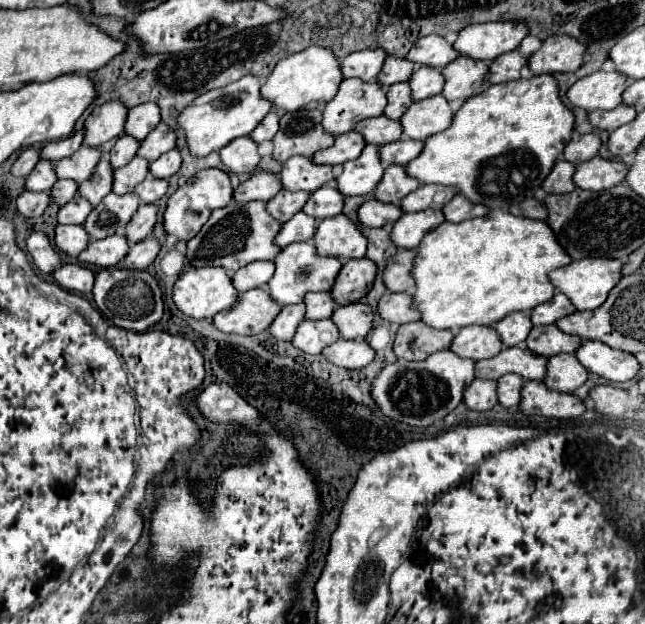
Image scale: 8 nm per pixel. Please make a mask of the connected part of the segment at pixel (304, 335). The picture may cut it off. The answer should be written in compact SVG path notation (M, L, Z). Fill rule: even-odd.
M321 319L321 321L301 321L291 343L293 343L293 347L301 349L303 353L317 355L327 345L335 343L337 339L341 339L341 335L339 335L337 327L333 325L333 321Z

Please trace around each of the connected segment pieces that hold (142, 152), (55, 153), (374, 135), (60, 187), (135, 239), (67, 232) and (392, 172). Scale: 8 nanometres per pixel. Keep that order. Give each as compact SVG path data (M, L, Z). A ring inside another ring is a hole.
M159 123L145 137L145 141L141 143L137 155L147 159L147 161L155 161L159 155L163 155L163 153L167 153L171 149L175 149L175 133L165 123Z
M83 131L73 133L69 139L59 139L59 141L49 141L41 145L41 157L49 159L49 161L57 161L57 159L65 159L69 155L73 155L83 143Z
M385 115L359 121L359 125L355 125L355 131L359 131L359 135L363 135L365 143L379 145L379 147L387 145L387 143L393 143L393 141L399 141L401 133L403 133L401 123L393 121Z
M59 179L59 181L51 187L51 191L49 191L51 201L55 201L57 205L65 205L65 203L71 201L75 195L77 195L77 183L71 181L71 179Z
M139 205L139 209L135 211L135 217L131 217L131 221L125 225L127 241L131 245L143 241L151 233L155 221L157 221L157 207L155 205Z
M57 225L55 227L55 247L69 255L77 257L89 243L89 237L83 229L83 225Z
M391 165L385 169L381 181L375 187L375 199L381 203L399 203L403 197L413 193L419 187L419 181L411 179L403 167Z

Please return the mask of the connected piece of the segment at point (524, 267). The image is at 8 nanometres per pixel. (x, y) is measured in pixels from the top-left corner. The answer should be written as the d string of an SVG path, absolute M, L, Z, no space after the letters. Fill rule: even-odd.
M503 209L489 211L487 217L467 219L461 223L443 223L423 237L417 247L413 279L413 307L421 313L421 321L433 329L461 329L467 325L495 325L507 313L531 311L553 297L555 287L549 283L549 271L567 265L571 259L555 241L545 221L515 217Z

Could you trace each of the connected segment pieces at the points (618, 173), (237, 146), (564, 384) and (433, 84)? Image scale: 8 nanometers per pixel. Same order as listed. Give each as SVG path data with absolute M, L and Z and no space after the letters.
M593 157L591 161L577 165L573 181L579 189L603 191L625 181L627 169L629 167L623 161L607 161L601 157Z
M237 137L219 151L221 163L233 173L253 173L259 163L257 145L249 137Z
M553 355L547 359L547 375L543 383L551 391L573 393L587 381L587 369L575 359L575 355Z
M417 67L409 79L409 85L411 85L411 97L413 101L421 101L421 99L427 99L427 97L433 97L437 93L443 91L443 75L439 69L433 69L433 67Z

